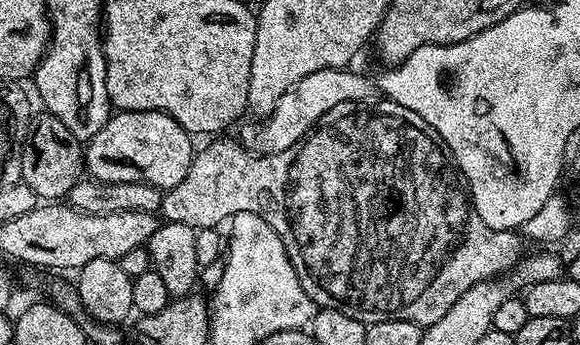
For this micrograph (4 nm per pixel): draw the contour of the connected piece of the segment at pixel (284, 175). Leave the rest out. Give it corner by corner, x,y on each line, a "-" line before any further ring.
368,100
366,102
346,102
345,104
337,104
337,108
329,108
329,112
325,112
325,116
321,116
321,120
316,126
311,127
309,133
301,140
297,140
297,144
293,144
293,148
285,148
285,152
277,152
276,154
260,154
256,156
246,146
238,141
230,142
227,136
219,136
211,142
203,151
196,153
192,157
189,164
189,172
185,172
185,180
181,180
181,184
177,184
173,189
166,191
163,195
163,205
161,214
168,222
180,222
181,224
189,224
194,226
196,230
210,230
212,228
222,227
232,216
237,212
253,212
257,216
261,216
261,220
265,220
265,224
269,224
269,228
273,228
273,232
277,232
277,236
281,236
281,244
285,244
285,252
289,256
289,260
293,264
293,268
297,272
297,280
301,280
301,288
305,288
305,292
314,300
316,307
325,310
336,310
337,312
345,312
345,316
353,316
353,320
361,320
365,323
380,322
381,320
409,320
415,322
421,327
432,326
437,324
437,320
441,320
441,316
445,316
445,312
449,312
449,308
453,308
453,304
457,304
457,300
461,296
465,296
465,292
469,292
469,288
473,288
473,284
484,282
490,278
498,278
506,275
514,270
519,259
524,257
525,249
523,250
524,239
520,237
514,230
498,230
497,228
488,228
485,220
481,220
481,216
477,216
475,205
471,203
471,192
467,188
467,181
464,180
463,174
459,170
458,164
455,163
455,157
449,152
449,148
445,144
445,140
441,140
441,136
437,132
437,128
433,128
429,124
425,124
425,120
421,120
421,116
417,116
417,112
409,112
409,108
401,108
401,104
390,100

